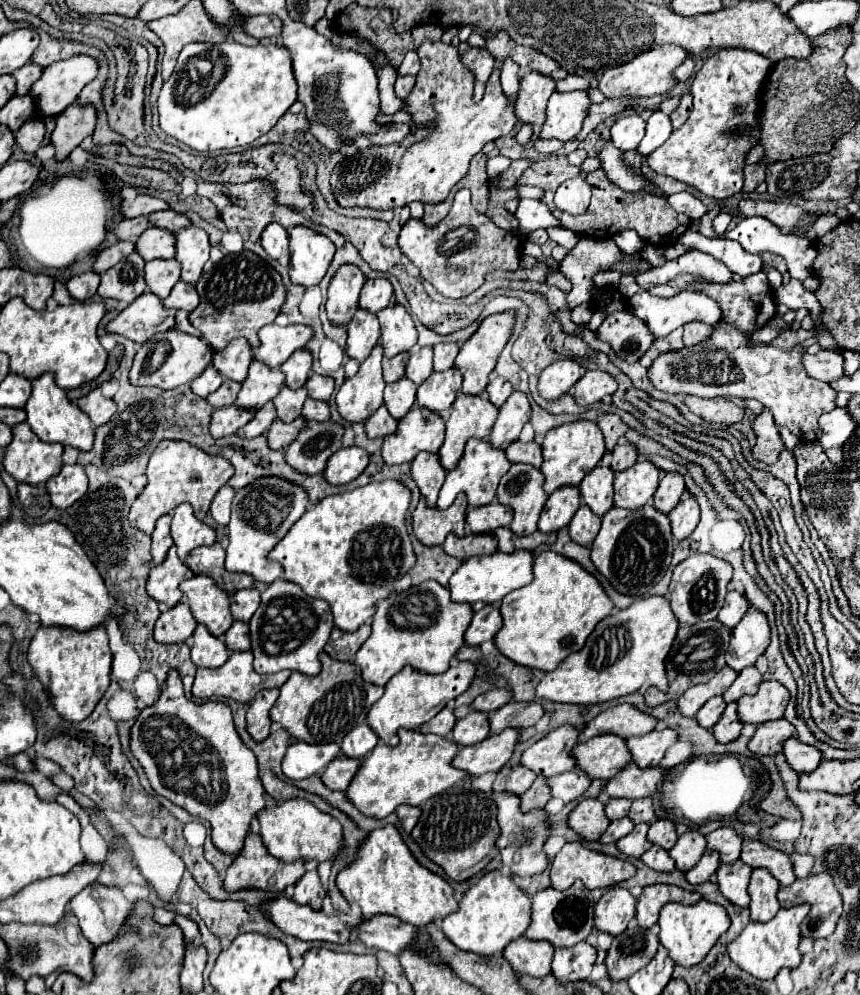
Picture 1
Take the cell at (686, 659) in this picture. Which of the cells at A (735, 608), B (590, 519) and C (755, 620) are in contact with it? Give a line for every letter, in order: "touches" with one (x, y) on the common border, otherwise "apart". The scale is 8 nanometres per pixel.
A: touches (723, 624)
B: apart
C: touches (727, 647)

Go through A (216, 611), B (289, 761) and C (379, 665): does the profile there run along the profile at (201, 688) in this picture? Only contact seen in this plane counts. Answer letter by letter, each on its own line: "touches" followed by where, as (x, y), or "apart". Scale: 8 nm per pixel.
A: apart
B: apart
C: apart

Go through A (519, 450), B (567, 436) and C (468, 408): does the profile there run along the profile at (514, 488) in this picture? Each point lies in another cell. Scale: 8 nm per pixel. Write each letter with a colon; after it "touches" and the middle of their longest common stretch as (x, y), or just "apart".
A: touches (526, 463)
B: touches (544, 482)
C: apart

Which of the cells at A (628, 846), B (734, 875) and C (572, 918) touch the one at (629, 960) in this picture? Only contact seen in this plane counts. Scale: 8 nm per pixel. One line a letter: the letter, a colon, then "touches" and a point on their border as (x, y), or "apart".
A: apart
B: apart
C: apart

